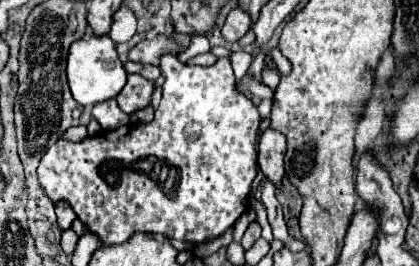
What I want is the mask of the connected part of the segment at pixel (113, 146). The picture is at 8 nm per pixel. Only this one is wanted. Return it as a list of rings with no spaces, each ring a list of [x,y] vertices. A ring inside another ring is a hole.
[[[163,56],[161,64],[159,64],[161,72],[165,74],[165,84],[163,84],[163,100],[159,110],[155,112],[155,120],[149,124],[135,124],[131,128],[131,124],[121,126],[117,130],[111,132],[101,132],[97,136],[89,136],[81,142],[67,142],[63,138],[59,138],[41,158],[39,168],[37,168],[37,176],[39,176],[39,184],[43,188],[43,194],[47,198],[51,198],[53,204],[57,202],[69,202],[71,208],[75,210],[77,218],[87,226],[89,232],[97,234],[101,238],[101,242],[105,242],[107,246],[117,246],[127,242],[135,232],[149,232],[149,234],[165,234],[167,238],[175,238],[181,242],[191,242],[191,244],[201,244],[213,238],[219,238],[227,228],[231,228],[237,218],[249,208],[247,200],[249,200],[249,190],[251,190],[251,182],[255,180],[257,174],[257,154],[255,154],[255,138],[257,138],[257,130],[261,124],[261,114],[259,110],[251,104],[251,100],[247,100],[243,94],[237,92],[235,88],[235,76],[231,70],[231,62],[229,58],[217,58],[217,62],[213,66],[185,66],[183,62],[179,62],[175,56]]]

